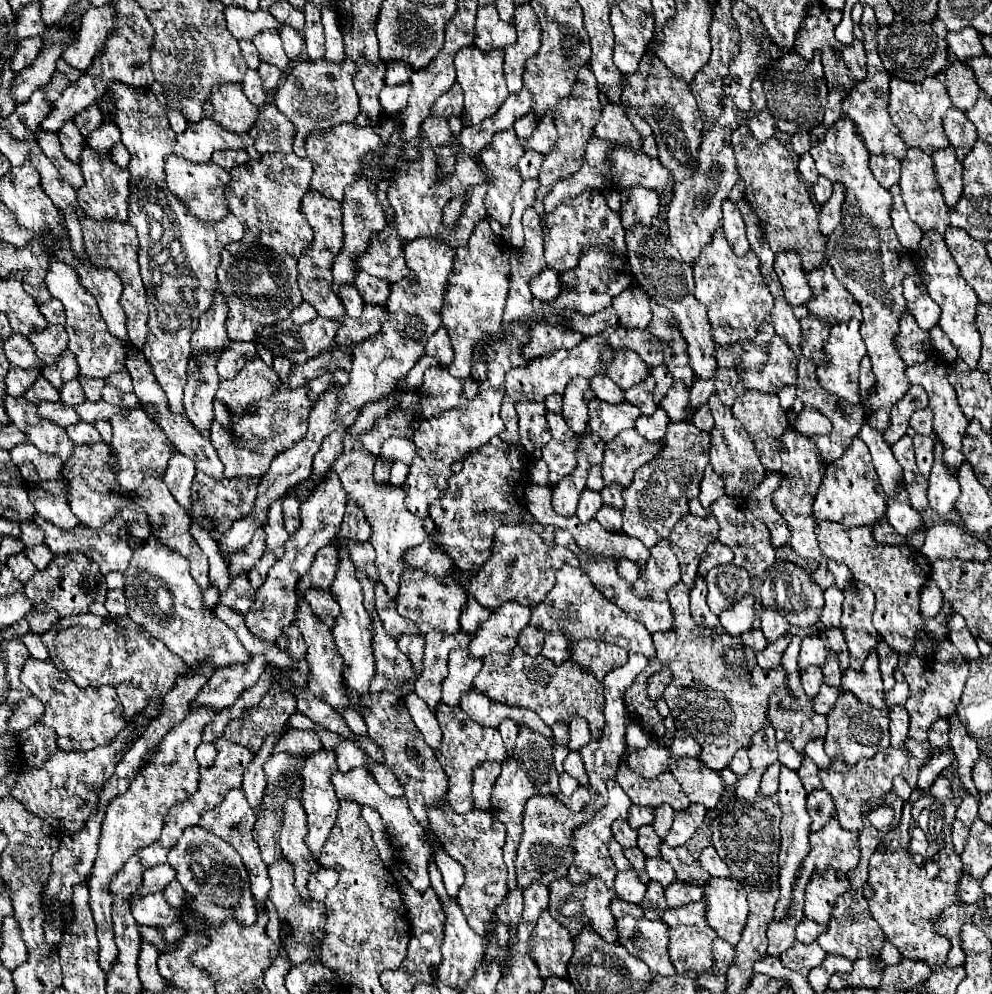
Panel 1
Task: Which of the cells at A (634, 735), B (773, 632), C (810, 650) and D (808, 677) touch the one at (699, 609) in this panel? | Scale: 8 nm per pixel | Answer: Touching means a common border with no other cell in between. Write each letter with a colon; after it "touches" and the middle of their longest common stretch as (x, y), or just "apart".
A: apart
B: apart
C: apart
D: apart

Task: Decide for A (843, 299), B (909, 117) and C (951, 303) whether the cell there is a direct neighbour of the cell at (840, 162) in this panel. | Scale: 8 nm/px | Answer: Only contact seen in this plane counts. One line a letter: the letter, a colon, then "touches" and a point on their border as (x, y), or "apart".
A: touches (845, 288)
B: apart
C: touches (913, 262)

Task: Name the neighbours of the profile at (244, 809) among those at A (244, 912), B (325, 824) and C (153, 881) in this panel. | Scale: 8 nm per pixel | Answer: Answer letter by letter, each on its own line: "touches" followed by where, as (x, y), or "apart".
A: touches (237, 853)
B: apart
C: apart

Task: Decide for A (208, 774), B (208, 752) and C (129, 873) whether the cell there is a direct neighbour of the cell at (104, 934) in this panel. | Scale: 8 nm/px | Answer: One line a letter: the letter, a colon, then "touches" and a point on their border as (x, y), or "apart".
A: touches (169, 810)
B: touches (195, 754)
C: touches (115, 874)

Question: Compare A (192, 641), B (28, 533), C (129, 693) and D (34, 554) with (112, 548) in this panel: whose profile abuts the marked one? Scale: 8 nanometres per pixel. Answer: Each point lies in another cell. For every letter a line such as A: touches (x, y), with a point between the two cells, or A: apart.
A: touches (129, 560)
B: touches (39, 527)
C: apart
D: touches (49, 548)

